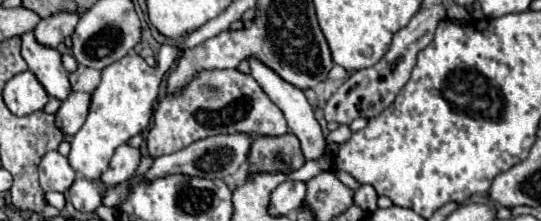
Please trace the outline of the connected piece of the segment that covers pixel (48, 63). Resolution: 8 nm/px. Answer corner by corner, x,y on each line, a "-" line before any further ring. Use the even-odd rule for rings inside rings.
26,32
22,36
22,58
26,60
30,72
38,78
38,82
52,98
58,98
60,102
68,98
72,88
58,50
38,44
34,34

